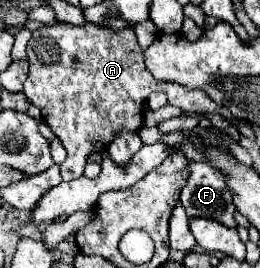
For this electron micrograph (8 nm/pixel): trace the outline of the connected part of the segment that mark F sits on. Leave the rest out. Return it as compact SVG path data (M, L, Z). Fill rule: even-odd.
M190 163L190 177L182 189L180 203L188 217L206 217L226 227L238 227L234 219L236 207L224 175L208 163Z

